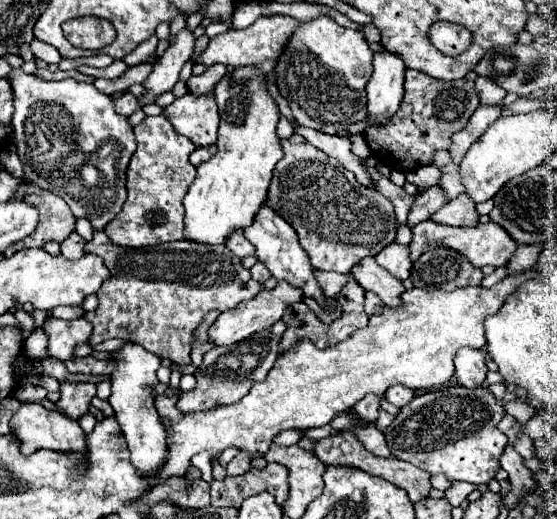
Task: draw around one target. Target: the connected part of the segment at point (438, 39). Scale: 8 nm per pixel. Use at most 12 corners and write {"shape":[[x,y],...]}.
{"shape":[[436,22],[428,38],[442,54],[470,46],[472,32],[454,22]]}

